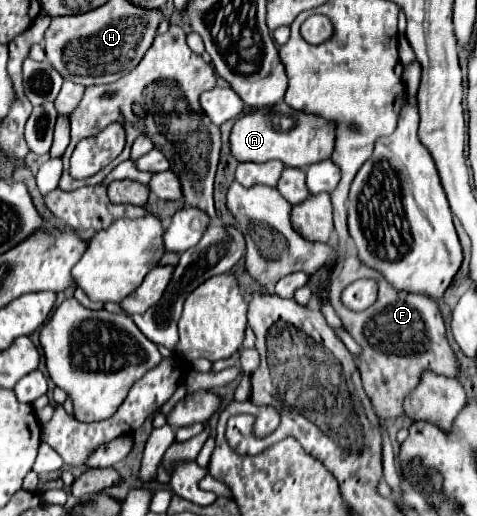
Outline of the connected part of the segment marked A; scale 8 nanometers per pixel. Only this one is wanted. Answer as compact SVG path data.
M283 101L275 105L275 117L273 107L257 109L251 115L241 117L231 131L231 153L239 161L271 161L279 159L287 167L299 167L305 169L307 165L315 165L317 161L325 161L333 155L333 141L335 141L337 125L331 121L325 121L323 117L313 117L311 113L301 113L285 105Z

